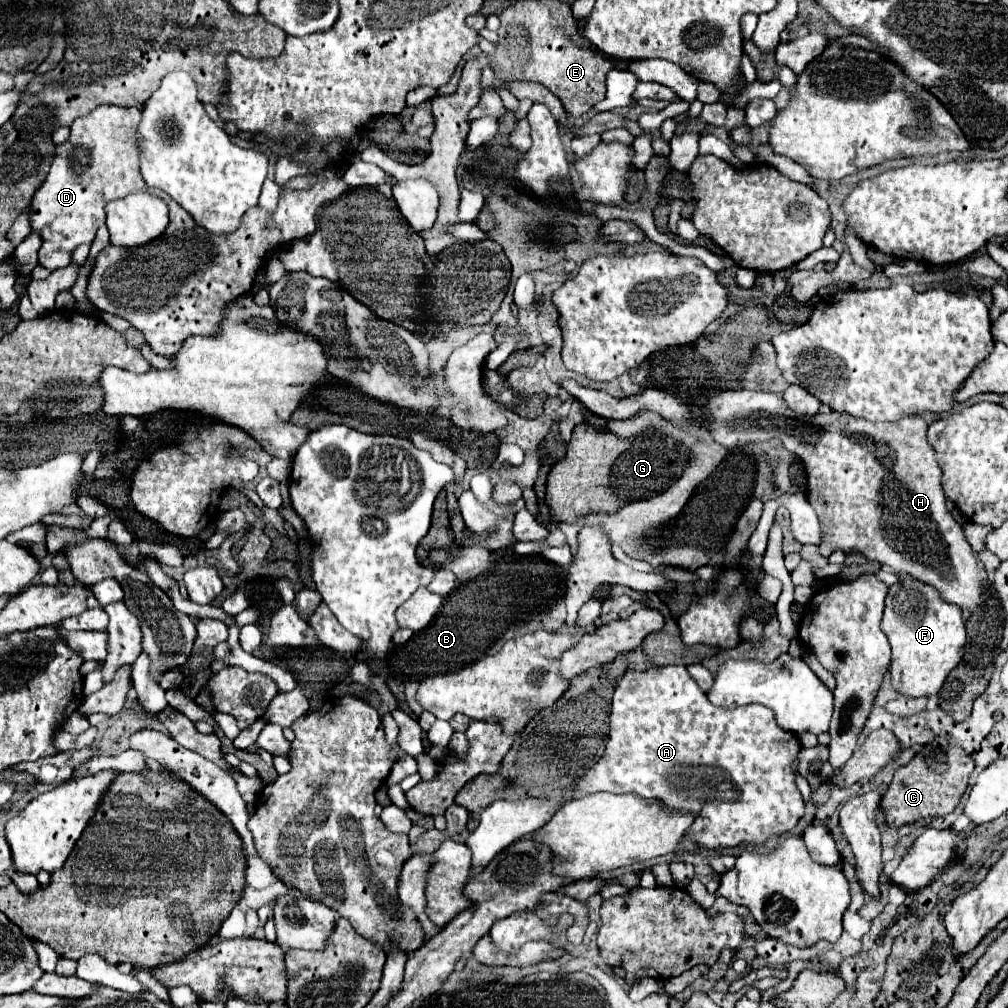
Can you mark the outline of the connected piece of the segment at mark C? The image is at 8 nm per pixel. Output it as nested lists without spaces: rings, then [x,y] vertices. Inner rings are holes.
[[[936,736],[932,742],[924,744],[906,766],[896,770],[894,780],[890,782],[880,804],[886,824],[890,828],[900,828],[922,818],[950,814],[964,794],[972,770],[974,760],[964,752],[964,748],[960,748],[952,738]]]

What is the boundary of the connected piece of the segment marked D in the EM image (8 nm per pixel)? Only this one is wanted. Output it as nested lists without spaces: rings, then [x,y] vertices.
[[[98,106],[88,116],[76,118],[70,126],[70,138],[56,146],[56,154],[44,184],[32,198],[32,230],[42,234],[42,248],[38,252],[38,262],[48,270],[58,270],[70,264],[70,252],[80,244],[92,244],[96,230],[106,222],[104,204],[126,192],[144,190],[146,184],[140,176],[140,150],[138,150],[138,124],[142,118],[140,108],[118,108],[118,106]]]

